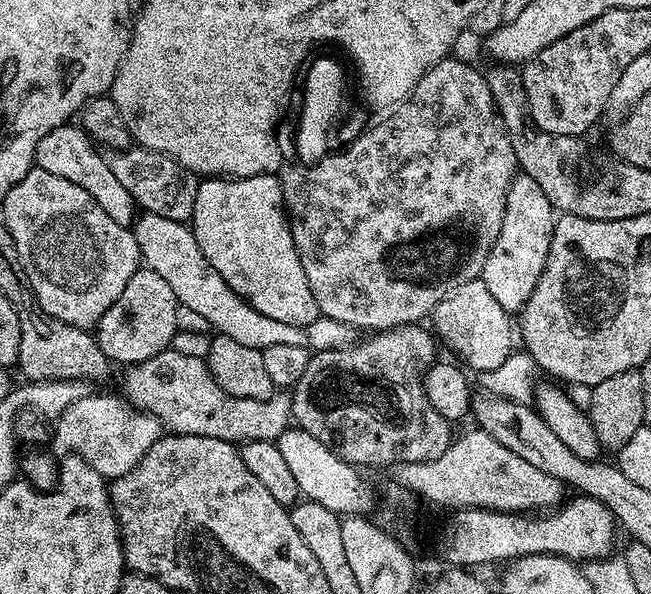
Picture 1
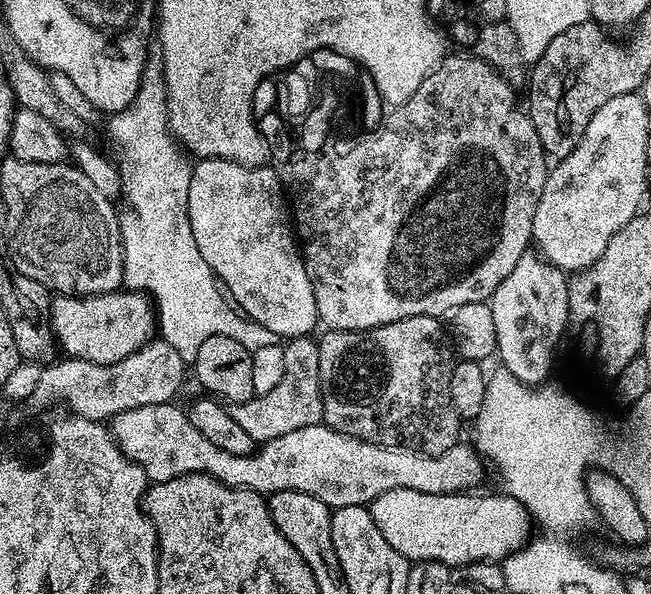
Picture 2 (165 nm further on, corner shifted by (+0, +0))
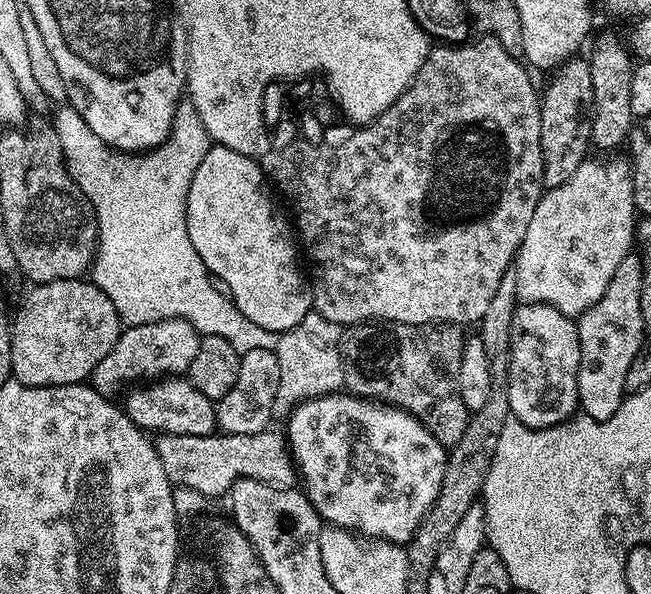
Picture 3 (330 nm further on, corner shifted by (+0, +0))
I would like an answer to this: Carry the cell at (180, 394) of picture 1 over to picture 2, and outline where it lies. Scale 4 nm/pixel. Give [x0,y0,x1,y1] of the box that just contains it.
[231,335,324,442]

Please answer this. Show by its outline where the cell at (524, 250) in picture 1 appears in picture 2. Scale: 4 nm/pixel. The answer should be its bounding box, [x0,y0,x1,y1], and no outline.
[490,250,569,386]

